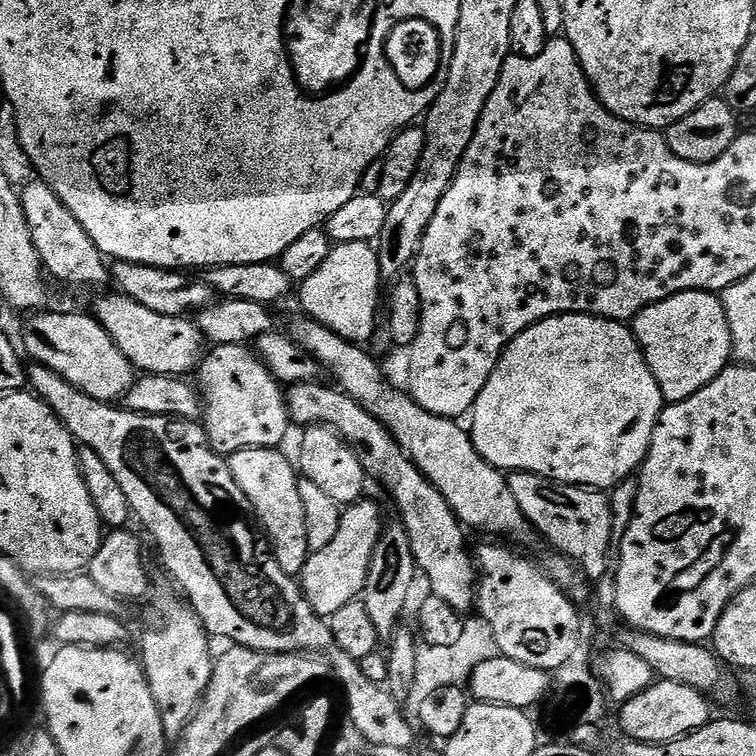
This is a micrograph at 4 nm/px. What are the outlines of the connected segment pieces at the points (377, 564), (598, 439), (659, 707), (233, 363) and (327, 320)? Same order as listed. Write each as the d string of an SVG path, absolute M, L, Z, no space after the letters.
M393 522L380 533L378 542L374 546L374 554L370 558L368 577L364 583L362 599L374 626L381 638L388 638L397 631L401 623L400 615L408 604L408 595L412 592L412 579L418 576L416 559L410 550L410 538L403 524Z
M587 314L550 316L547 320L532 324L525 332L518 334L509 342L500 356L500 361L496 363L496 368L490 374L482 394L478 394L476 404L472 407L470 435L480 457L501 470L533 472L544 476L547 480L557 480L559 483L579 485L587 489L611 490L623 480L629 479L641 467L644 457L648 455L656 423L665 407L662 390L658 390L658 382L654 382L654 374L650 374L650 366L646 366L646 358L627 323Z
M657 679L637 696L619 705L620 728L632 742L661 744L677 740L684 733L693 732L708 724L710 719L708 700L709 697L705 693L690 686Z
M248 344L215 345L201 359L199 376L198 391L206 401L202 427L208 434L208 444L218 455L227 458L247 448L281 447L290 425L286 392Z
M346 242L335 245L332 253L326 258L326 262L322 262L322 266L318 266L318 270L310 274L310 278L299 281L298 296L300 292L300 304L304 307L303 315L318 321L324 328L334 330L334 334L352 341L353 344L363 345L368 342L364 340L370 339L376 332L376 307L379 304L381 307L382 304L380 283L382 283L380 258L372 244Z

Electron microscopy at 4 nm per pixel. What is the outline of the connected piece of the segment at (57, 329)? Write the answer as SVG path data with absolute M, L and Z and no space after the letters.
M40 310L25 319L28 321L24 324L23 351L28 351L35 363L54 370L66 378L66 382L90 394L90 398L105 402L119 401L134 383L134 369L126 354L122 354L110 334L106 334L95 315L52 311Z

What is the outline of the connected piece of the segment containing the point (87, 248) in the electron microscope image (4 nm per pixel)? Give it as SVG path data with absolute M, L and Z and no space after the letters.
M39 178L29 180L23 185L20 201L30 226L30 238L34 238L34 250L38 250L40 263L53 281L61 280L72 288L100 288L107 280L109 283L110 268L106 257L100 253L98 246L94 246L90 234L82 230L82 222L66 210L58 194L54 194L46 181Z

